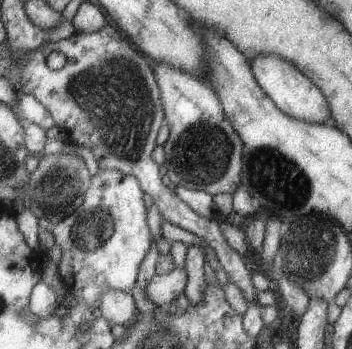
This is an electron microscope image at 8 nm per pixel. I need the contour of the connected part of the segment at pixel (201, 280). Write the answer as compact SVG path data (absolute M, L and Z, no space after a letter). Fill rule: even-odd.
M196 245L187 247L184 258L183 270L187 275L187 284L182 294L188 298L191 306L201 302L206 287L203 263L205 263L204 252Z

